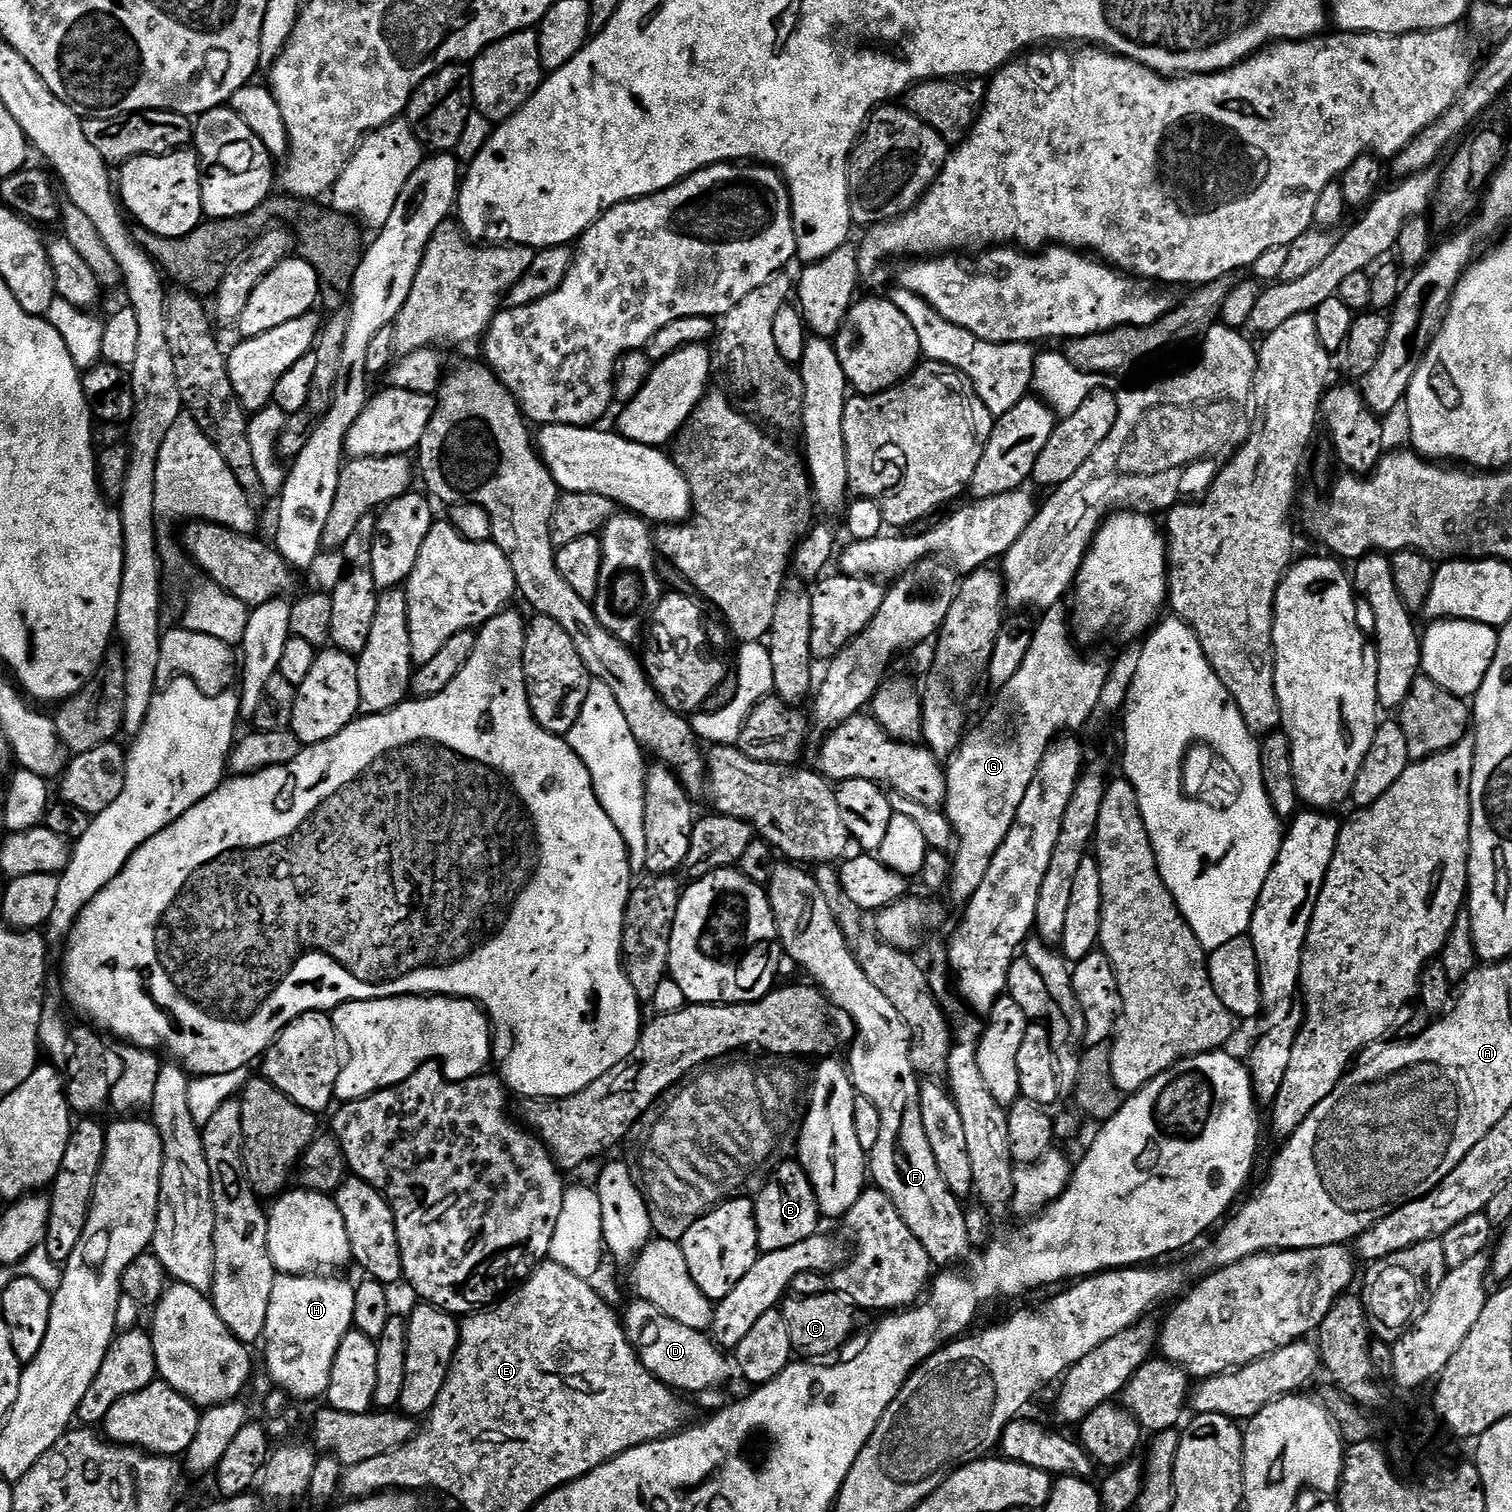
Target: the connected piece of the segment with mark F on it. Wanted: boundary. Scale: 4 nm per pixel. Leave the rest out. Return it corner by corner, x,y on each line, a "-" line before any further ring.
792,862
777,863
774,878
766,885
770,906
774,910
776,923
776,939
782,949
783,955
788,956
796,964
801,964
814,981
829,1003
837,1010
842,1010
850,1016
855,1028
856,1036
850,1046
846,1066
857,1095
867,1098
878,1107
879,1117
882,1121
882,1130
879,1131
877,1145
868,1154
869,1175
875,1187
883,1190
894,1202
902,1220
913,1231
926,1252
930,1255
932,1263
938,1268
950,1268
958,1262
965,1262
971,1257
972,1238
970,1226
961,1208
961,1201
949,1190
940,1174
934,1152
930,1148
930,1140
926,1131
921,1110
920,1087
921,1079
916,1067
910,1062
909,1046
911,1034
907,1023
902,1020
900,1013
891,1005
891,1001
869,982
864,974
860,962
850,947
847,938
840,929
836,915
832,913
822,889
815,880
811,871
797,866

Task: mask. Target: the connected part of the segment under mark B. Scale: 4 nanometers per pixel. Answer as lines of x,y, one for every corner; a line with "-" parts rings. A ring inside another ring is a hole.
795,1159
786,1160
776,1168
765,1189
754,1196
754,1203
761,1253
786,1250
786,1246
806,1242
806,1238
817,1235
819,1228
816,1227
822,1223
814,1186
806,1170

